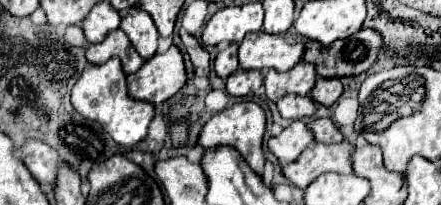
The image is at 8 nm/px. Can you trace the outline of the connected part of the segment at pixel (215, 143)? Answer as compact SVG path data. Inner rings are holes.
M243 101L243 103L235 103L233 107L227 107L221 113L213 115L205 123L205 127L201 129L201 133L197 137L197 145L203 147L205 151L229 145L229 147L233 147L233 149L237 149L241 153L245 163L257 175L263 175L263 165L265 165L265 157L263 157L263 149L261 149L263 133L265 133L265 111L253 101Z

